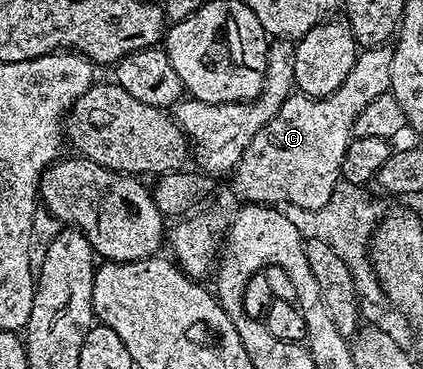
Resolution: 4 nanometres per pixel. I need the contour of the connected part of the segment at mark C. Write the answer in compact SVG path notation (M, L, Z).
M386 45L365 48L336 93L323 99L291 93L276 117L252 137L232 172L234 191L242 201L267 205L291 203L311 211L327 204L342 178L344 153L354 134L356 117L360 117L368 101L376 101L376 97L389 92L393 56L393 50Z

